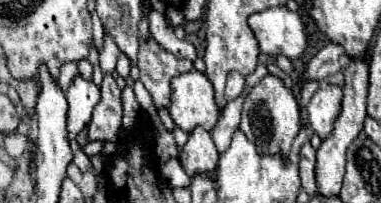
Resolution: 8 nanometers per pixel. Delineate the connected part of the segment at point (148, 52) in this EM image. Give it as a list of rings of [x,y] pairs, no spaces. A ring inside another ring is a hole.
[[[155,39],[141,41],[139,49],[139,59],[137,67],[141,71],[143,85],[151,93],[155,107],[169,107],[169,83],[173,77],[187,73],[193,69],[193,61],[189,59],[179,59],[171,55],[169,51],[161,49]]]

